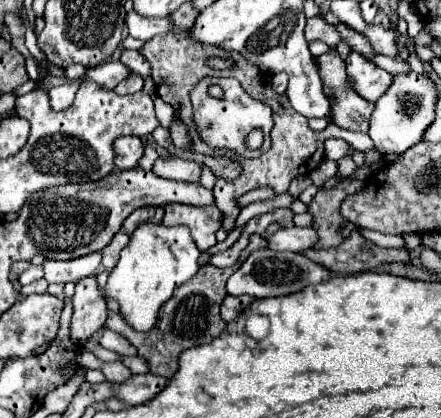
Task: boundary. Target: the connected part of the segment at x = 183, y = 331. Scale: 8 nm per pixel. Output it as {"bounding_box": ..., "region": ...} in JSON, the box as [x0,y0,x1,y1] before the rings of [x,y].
{"bounding_box":[105,235,267,379],"region":[[[253,235],[249,239],[249,245],[245,247],[245,251],[241,253],[241,259],[229,267],[229,269],[217,269],[213,265],[203,265],[197,275],[193,279],[189,279],[189,283],[177,287],[177,291],[173,293],[173,297],[161,307],[161,319],[157,323],[157,327],[149,333],[135,333],[119,313],[111,313],[107,323],[105,323],[105,329],[111,331],[117,331],[121,333],[123,337],[129,339],[131,345],[135,345],[135,349],[139,351],[141,357],[145,357],[149,363],[151,363],[151,373],[155,375],[161,375],[161,377],[167,377],[171,379],[175,373],[177,373],[177,359],[181,355],[181,351],[185,349],[191,349],[195,345],[201,345],[201,343],[211,343],[211,339],[215,339],[217,335],[221,335],[221,331],[225,331],[227,323],[221,319],[219,315],[219,307],[227,295],[225,291],[225,283],[227,279],[235,273],[235,269],[241,267],[241,263],[257,249],[267,249],[267,239],[263,235]]]}

